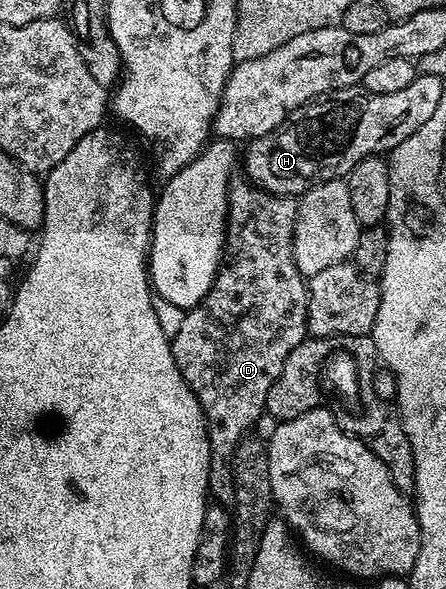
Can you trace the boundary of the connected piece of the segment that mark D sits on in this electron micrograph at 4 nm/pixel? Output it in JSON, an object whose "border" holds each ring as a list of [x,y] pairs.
{"border":[[[233,177],[228,184],[228,221],[224,231],[224,257],[220,263],[220,271],[216,274],[210,292],[206,292],[206,296],[200,303],[185,313],[182,328],[178,328],[178,332],[170,339],[174,360],[178,364],[178,372],[182,372],[186,384],[194,392],[194,396],[204,413],[204,423],[208,426],[210,460],[212,461],[212,470],[208,473],[208,493],[220,504],[231,504],[236,500],[234,496],[234,472],[232,471],[232,458],[236,454],[236,446],[251,431],[248,429],[260,417],[262,419],[265,417],[264,405],[266,404],[266,396],[270,396],[270,384],[274,384],[274,380],[278,380],[278,376],[282,372],[282,364],[286,364],[286,356],[290,356],[290,352],[294,352],[294,348],[298,348],[298,344],[304,341],[308,334],[308,283],[304,275],[300,273],[292,251],[296,208],[297,203],[291,197],[261,190],[260,187],[248,181],[247,177]]]}

